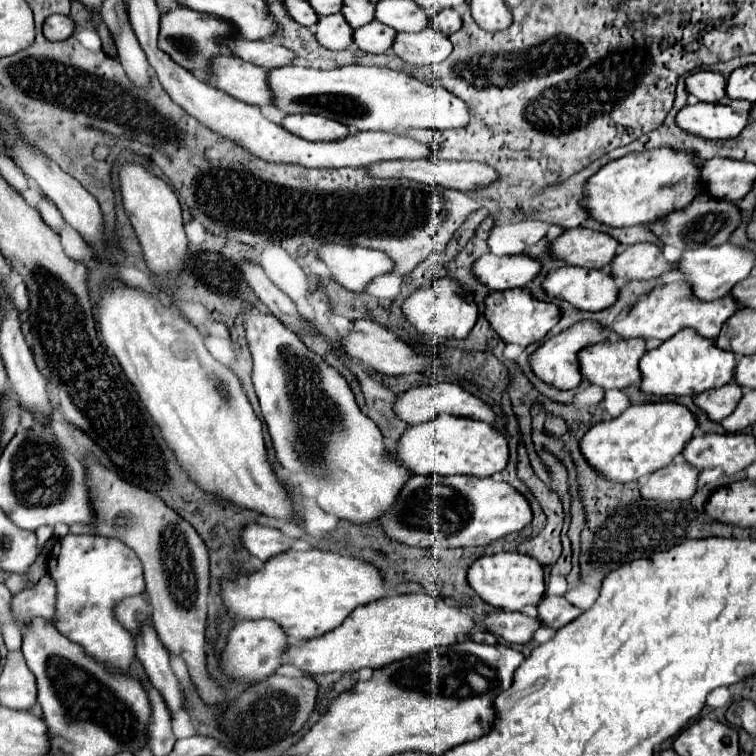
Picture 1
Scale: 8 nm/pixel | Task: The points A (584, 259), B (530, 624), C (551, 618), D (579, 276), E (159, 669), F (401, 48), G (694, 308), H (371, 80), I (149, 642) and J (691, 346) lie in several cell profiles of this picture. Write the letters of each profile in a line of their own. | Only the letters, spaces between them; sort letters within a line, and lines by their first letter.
A
B
C
D
E I
F
G
H
J

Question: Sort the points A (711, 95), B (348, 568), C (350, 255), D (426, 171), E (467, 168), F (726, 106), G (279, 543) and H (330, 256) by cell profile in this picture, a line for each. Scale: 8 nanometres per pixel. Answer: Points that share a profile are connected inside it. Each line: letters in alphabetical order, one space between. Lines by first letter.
A
B
C H
D E
F
G

